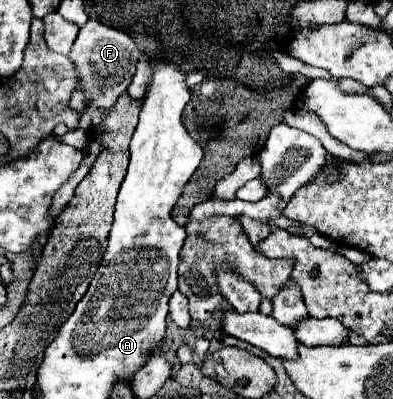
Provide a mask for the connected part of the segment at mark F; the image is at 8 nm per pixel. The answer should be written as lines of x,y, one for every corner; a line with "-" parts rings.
87,21
79,35
77,41
69,53
69,59
77,65
83,85
81,89
87,93
87,97
93,101
93,105
87,109
85,115
81,115
79,129
91,131
101,123
101,115
113,107
117,97
127,91
131,77
135,73
135,65
141,59
141,51
137,49
135,41
131,37
123,37
119,29
109,29
107,25
99,21

